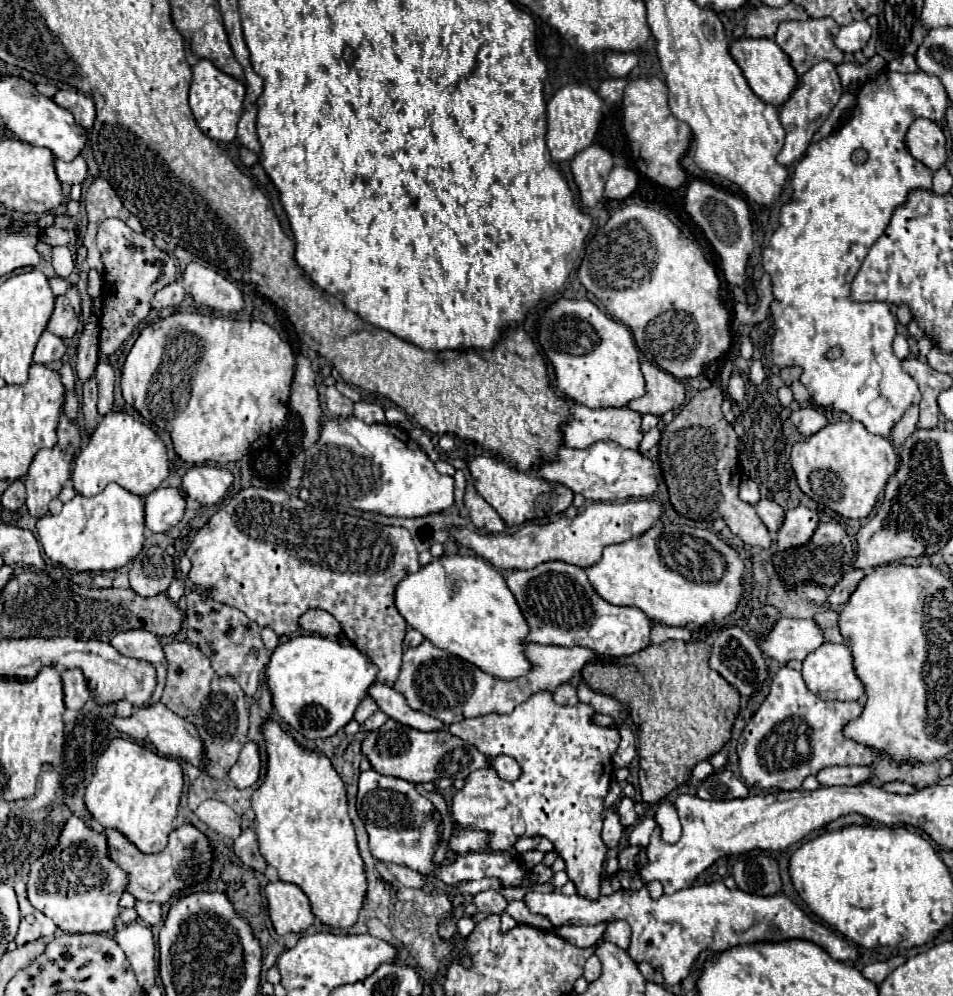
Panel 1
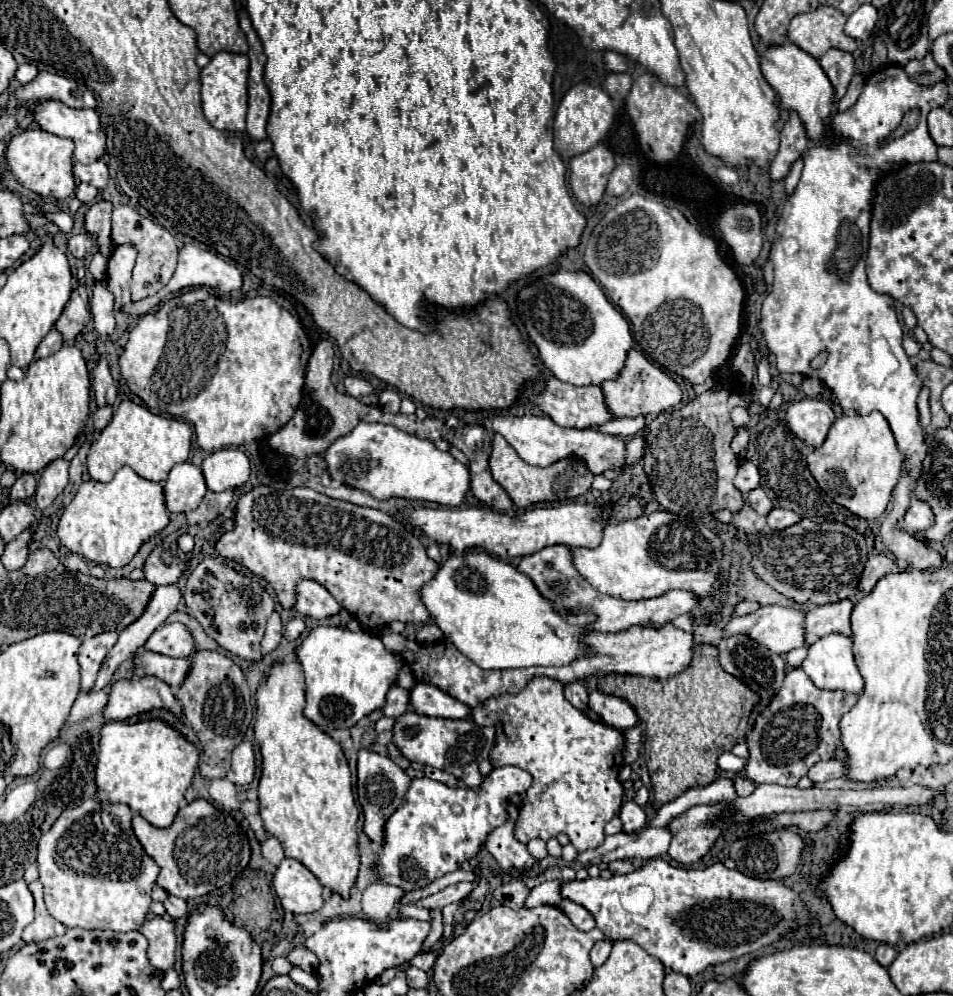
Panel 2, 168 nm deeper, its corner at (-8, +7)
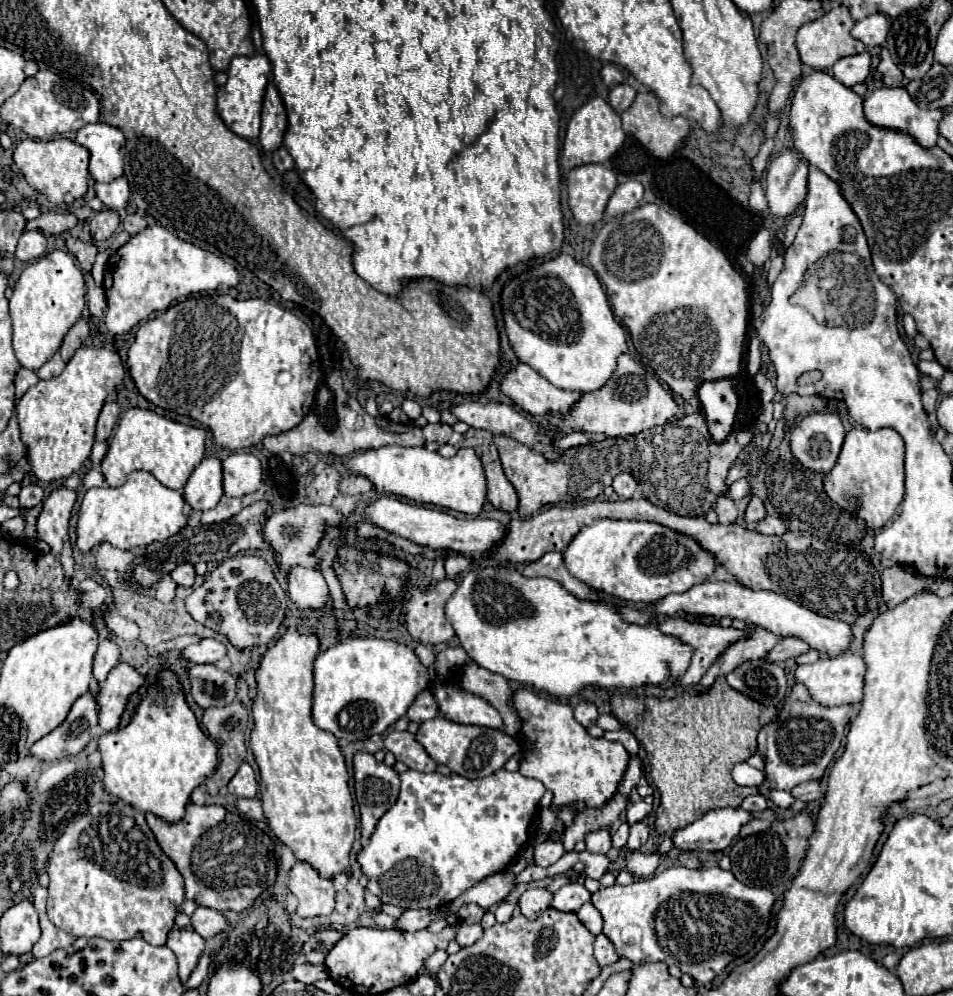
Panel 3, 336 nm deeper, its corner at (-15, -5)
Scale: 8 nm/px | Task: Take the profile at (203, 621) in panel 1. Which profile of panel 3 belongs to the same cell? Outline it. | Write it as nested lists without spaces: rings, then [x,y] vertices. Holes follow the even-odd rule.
[[[252,555],[224,559],[212,569],[204,583],[194,589],[186,599],[186,609],[194,621],[224,635],[238,651],[270,643],[286,613],[286,595],[272,575],[272,567]]]

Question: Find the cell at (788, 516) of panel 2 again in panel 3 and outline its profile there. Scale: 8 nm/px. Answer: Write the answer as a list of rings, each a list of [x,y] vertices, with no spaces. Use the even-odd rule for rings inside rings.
[[[768,515],[766,519],[762,519],[758,523],[758,533],[762,533],[762,535],[784,535],[786,531],[788,531],[786,523],[782,519],[778,519],[778,517]]]

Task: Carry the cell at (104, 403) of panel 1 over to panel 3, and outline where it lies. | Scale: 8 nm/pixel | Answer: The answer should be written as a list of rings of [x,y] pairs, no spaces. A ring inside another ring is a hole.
[[[96,441],[96,443],[94,443],[94,447],[92,447],[92,455],[90,455],[94,467],[100,465],[100,461],[102,461],[104,455],[106,455],[106,449],[108,449],[108,443],[106,443],[106,441]]]

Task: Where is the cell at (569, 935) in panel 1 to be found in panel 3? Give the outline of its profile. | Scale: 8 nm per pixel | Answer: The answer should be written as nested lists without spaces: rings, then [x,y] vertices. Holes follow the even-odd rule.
[[[590,903],[582,905],[582,907],[576,911],[576,915],[578,915],[578,919],[582,921],[582,925],[584,925],[592,935],[600,935],[600,933],[602,933],[602,917],[600,917],[600,911],[598,911],[594,905],[590,905]]]

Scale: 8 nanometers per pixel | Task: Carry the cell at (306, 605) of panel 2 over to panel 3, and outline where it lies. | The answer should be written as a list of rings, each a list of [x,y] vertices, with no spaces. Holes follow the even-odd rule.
[[[294,567],[288,573],[288,595],[302,611],[320,611],[332,603],[330,589],[318,569]]]

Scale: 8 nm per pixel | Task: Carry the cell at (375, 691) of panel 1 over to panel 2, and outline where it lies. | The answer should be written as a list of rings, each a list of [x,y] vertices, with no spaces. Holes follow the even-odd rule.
[[[417,683],[411,689],[411,707],[429,717],[445,717],[445,719],[465,719],[471,715],[471,707],[457,701],[449,693],[441,691],[429,683]]]

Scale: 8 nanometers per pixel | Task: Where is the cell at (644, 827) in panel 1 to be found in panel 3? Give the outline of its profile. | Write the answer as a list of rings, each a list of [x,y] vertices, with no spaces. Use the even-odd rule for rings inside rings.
[[[796,683],[790,691],[790,695],[784,701],[784,707],[780,715],[762,727],[758,733],[758,753],[764,757],[764,745],[766,745],[766,779],[764,785],[758,785],[756,789],[768,797],[770,791],[792,791],[796,785],[812,779],[822,779],[828,765],[832,763],[836,751],[842,745],[842,739],[846,735],[846,727],[856,717],[856,709],[852,705],[842,707],[824,707],[816,703],[810,697],[810,691]]]

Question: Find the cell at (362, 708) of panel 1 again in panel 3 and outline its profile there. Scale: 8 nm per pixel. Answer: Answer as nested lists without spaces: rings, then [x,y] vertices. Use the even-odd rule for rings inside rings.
[[[428,691],[418,693],[418,697],[414,699],[414,703],[410,705],[410,709],[406,713],[410,723],[424,723],[428,719],[434,719],[436,715],[438,715],[438,705]]]

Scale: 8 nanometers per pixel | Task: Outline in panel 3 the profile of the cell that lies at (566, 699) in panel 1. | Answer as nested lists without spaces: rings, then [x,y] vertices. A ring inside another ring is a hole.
[[[588,701],[578,703],[578,705],[574,707],[574,717],[576,717],[576,721],[578,721],[580,725],[584,725],[584,727],[594,725],[596,719],[598,719],[596,705],[594,705],[594,703],[588,703]]]

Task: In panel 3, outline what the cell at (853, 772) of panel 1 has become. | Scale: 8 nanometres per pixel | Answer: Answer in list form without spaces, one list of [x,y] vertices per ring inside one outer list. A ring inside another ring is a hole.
[[[806,781],[796,785],[790,793],[802,801],[816,801],[816,799],[822,799],[824,789],[822,789],[822,781]]]

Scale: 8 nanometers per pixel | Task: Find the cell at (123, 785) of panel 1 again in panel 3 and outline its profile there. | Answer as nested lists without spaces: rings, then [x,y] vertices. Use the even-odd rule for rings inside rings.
[[[164,671],[156,685],[146,691],[136,715],[124,729],[100,737],[98,749],[102,753],[104,789],[134,809],[156,813],[168,823],[184,817],[192,789],[204,783],[218,765],[216,745],[198,727],[172,671]]]

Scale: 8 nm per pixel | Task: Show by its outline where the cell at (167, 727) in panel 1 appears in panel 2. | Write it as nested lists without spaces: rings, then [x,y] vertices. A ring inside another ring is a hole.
[[[153,675],[141,679],[119,679],[111,687],[103,717],[107,721],[125,721],[143,711],[161,707],[167,707],[177,715],[181,713],[181,707],[175,701],[167,683]]]

